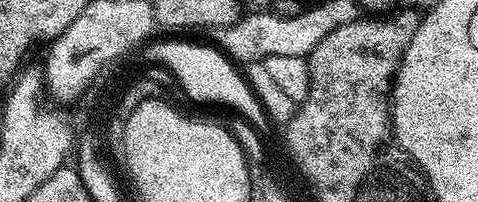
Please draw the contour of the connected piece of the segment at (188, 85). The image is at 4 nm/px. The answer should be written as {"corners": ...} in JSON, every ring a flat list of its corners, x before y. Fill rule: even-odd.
{"corners":[[172,39,155,41,143,48,143,60,168,69,192,100,232,107,235,114,250,122,260,134,265,134,271,129,272,123,245,76,219,48]]}

